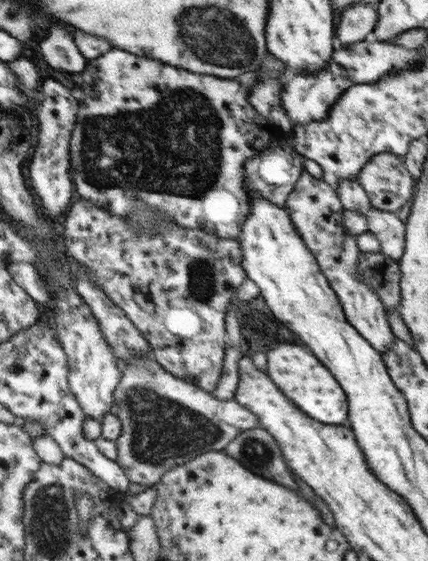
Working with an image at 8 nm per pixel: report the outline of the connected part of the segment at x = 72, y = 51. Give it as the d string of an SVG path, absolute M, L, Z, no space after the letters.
M55 24L53 32L41 44L40 52L45 56L49 65L63 72L74 75L88 70L91 60L81 54L81 49L75 44L75 36L71 36L69 26Z

